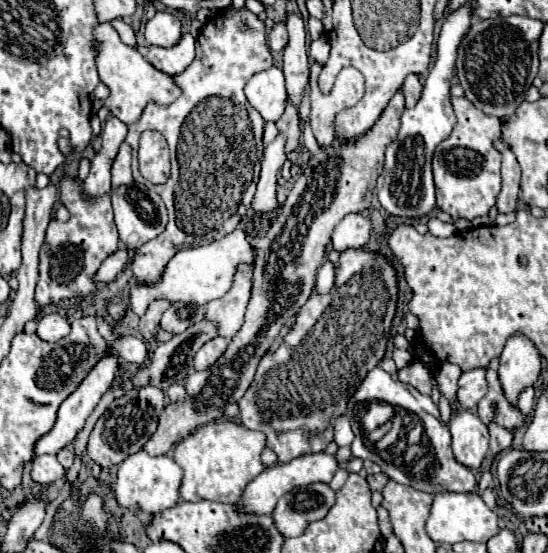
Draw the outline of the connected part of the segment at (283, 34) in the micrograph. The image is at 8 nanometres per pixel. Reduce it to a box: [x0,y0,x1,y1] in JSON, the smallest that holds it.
[268,22,288,52]

